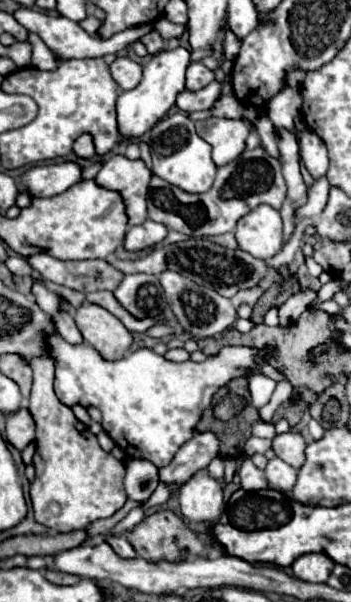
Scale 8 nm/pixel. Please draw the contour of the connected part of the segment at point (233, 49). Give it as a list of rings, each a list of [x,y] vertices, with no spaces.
[[[227,32],[225,34],[225,54],[227,54],[227,60],[234,61],[239,54],[240,47],[241,42],[231,32]]]

